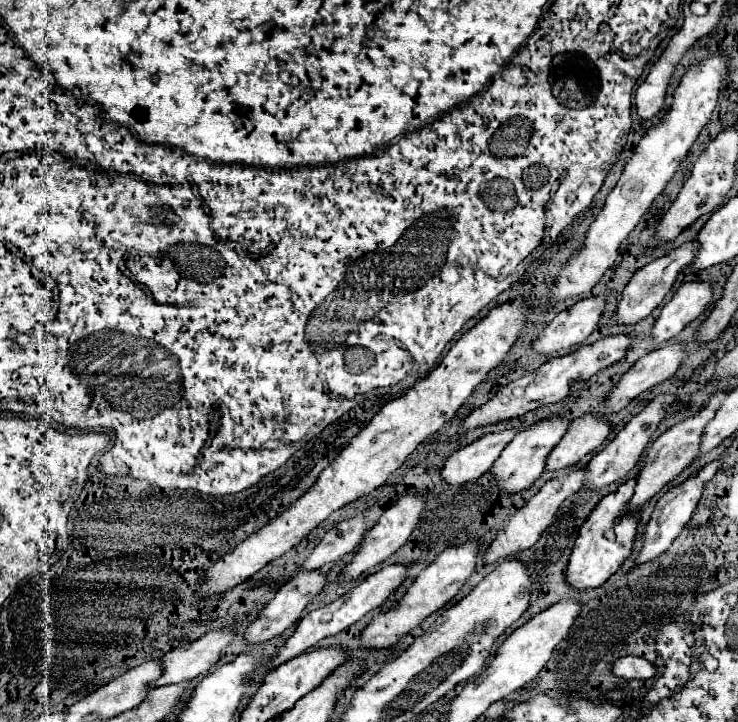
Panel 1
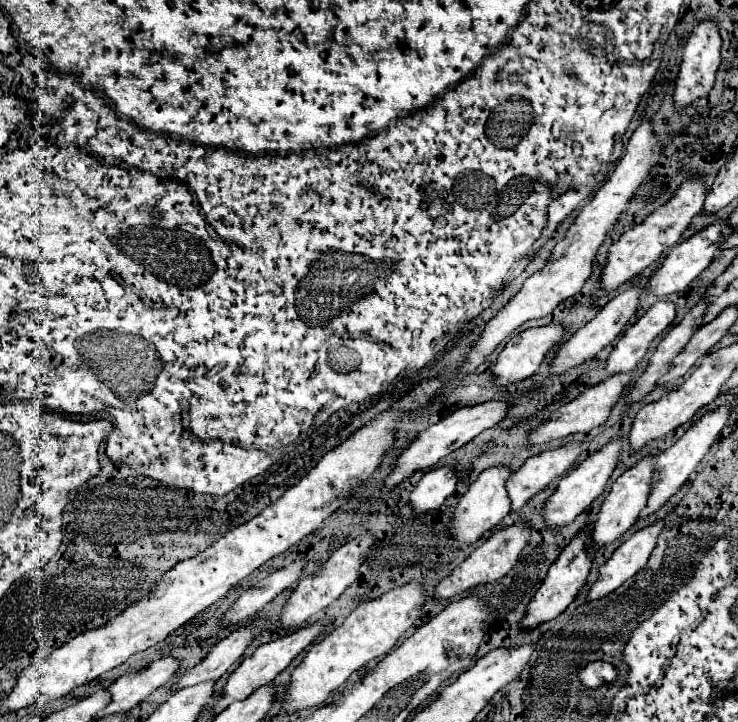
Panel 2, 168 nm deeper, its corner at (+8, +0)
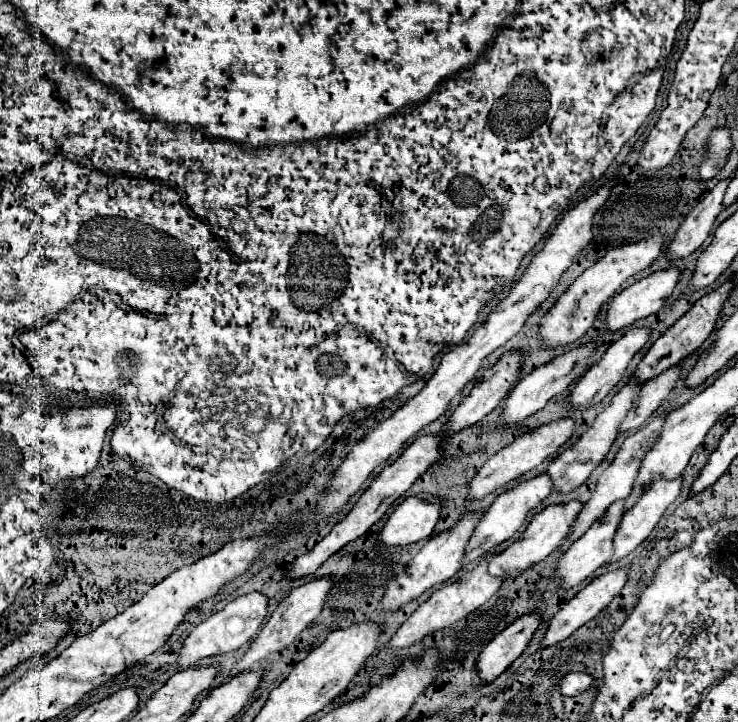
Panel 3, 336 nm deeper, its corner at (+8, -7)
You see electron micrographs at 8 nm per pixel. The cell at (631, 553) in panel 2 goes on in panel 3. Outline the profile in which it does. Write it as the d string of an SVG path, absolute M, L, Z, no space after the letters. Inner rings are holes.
M627 567L603 573L597 579L593 579L585 589L581 589L569 603L561 607L561 611L553 615L539 649L547 649L551 645L565 641L571 633L575 633L581 625L585 625L601 609L605 609L611 603L611 599L623 589L627 573L629 573Z

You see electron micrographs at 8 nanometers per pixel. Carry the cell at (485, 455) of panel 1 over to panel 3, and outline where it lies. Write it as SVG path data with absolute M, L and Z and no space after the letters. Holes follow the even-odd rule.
M429 495L429 501L423 497L407 497L387 519L385 527L377 537L377 545L395 547L411 545L421 539L431 537L431 531L439 519L439 499Z

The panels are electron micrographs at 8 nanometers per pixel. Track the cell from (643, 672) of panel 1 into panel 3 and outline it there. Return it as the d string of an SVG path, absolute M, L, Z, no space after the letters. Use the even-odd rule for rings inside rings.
M567 673L563 681L559 683L559 693L561 695L579 695L591 687L593 679L585 673Z

